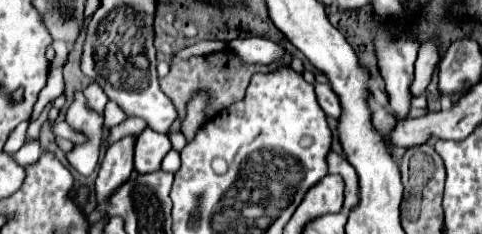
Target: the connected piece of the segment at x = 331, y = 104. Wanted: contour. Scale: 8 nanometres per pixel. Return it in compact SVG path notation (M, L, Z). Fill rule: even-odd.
M315 83L315 93L317 93L319 107L325 111L325 115L337 119L341 115L341 105L339 105L337 95L333 95L333 91L329 89L329 85L327 83Z

